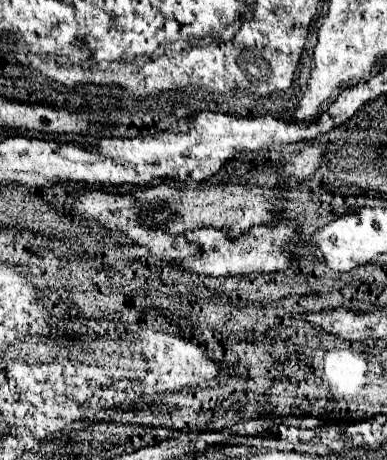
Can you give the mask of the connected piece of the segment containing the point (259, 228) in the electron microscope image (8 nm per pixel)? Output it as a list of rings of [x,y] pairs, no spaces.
[[[254,225],[246,233],[232,237],[228,231],[214,229],[214,227],[196,227],[190,231],[184,231],[184,237],[188,243],[200,245],[200,255],[188,257],[184,261],[178,261],[186,271],[198,273],[198,275],[212,275],[212,277],[228,277],[228,275],[248,275],[248,273],[274,273],[284,271],[290,265],[292,249],[288,249],[290,243],[296,243],[298,237],[294,235],[294,227],[290,225]]]

